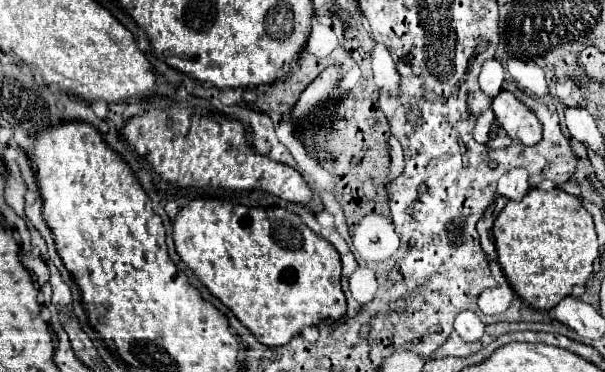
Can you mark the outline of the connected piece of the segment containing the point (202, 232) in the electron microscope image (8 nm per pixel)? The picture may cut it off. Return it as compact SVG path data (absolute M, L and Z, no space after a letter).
M199 197L187 202L175 216L173 238L181 260L265 346L283 346L305 326L335 322L347 310L339 284L341 260L335 248L285 208L247 208L231 201Z

